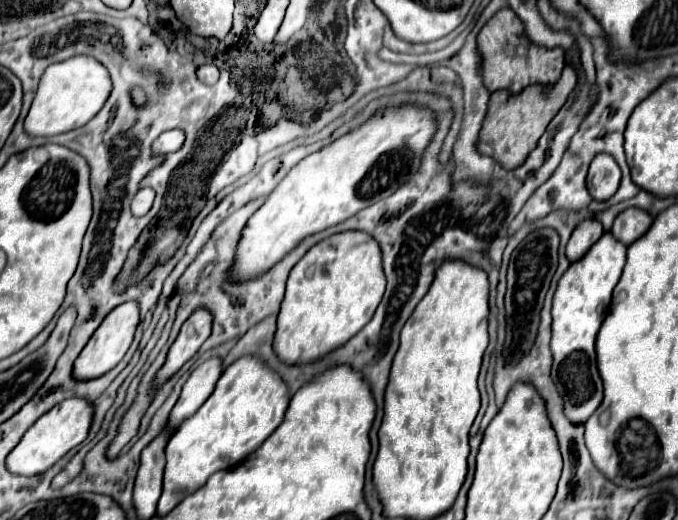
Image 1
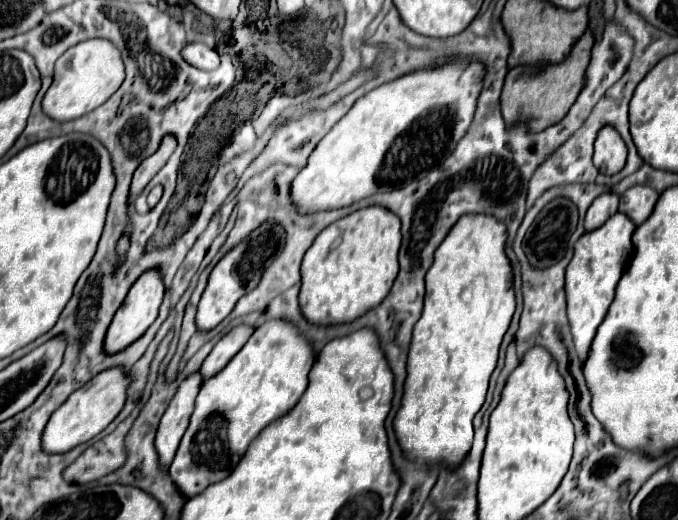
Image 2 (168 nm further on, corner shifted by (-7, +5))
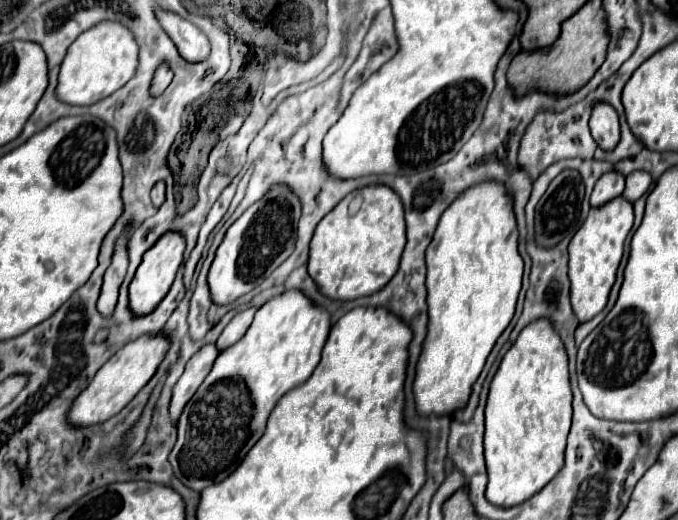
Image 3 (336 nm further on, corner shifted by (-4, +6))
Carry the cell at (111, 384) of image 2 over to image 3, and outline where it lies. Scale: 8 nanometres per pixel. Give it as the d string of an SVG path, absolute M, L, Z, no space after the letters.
M143 335L131 343L127 343L123 349L119 349L93 377L89 387L77 395L73 401L73 407L69 411L69 423L73 427L87 427L93 423L105 423L113 415L117 415L135 395L137 391L153 377L159 363L163 361L165 353L169 349L169 341L165 335Z

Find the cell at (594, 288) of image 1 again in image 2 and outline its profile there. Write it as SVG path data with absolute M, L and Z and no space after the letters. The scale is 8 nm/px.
M616 212L600 228L582 234L574 244L574 258L566 268L566 298L568 298L568 318L570 318L572 336L574 336L574 346L582 362L588 356L588 348L596 334L596 328L604 320L608 306L614 300L616 284L632 254L630 236L634 228L636 226L628 216L624 216L622 212Z

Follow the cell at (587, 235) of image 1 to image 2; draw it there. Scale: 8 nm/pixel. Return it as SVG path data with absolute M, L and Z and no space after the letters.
M604 192L600 194L592 206L588 208L586 212L586 220L584 220L584 226L586 226L586 232L588 230L596 230L598 226L602 226L610 216L614 216L618 212L618 202L620 202L620 196L614 194L614 192Z

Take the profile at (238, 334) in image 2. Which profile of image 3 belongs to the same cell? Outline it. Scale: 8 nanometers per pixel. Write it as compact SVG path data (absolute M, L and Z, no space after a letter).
M253 307L237 313L237 315L231 319L231 323L223 329L223 333L219 335L219 339L217 339L217 343L215 343L217 349L219 349L219 351L225 351L225 349L229 349L233 343L237 343L237 341L245 335L245 331L249 329L249 325L251 325L251 321L253 321L253 315L255 315L255 309L253 309Z

